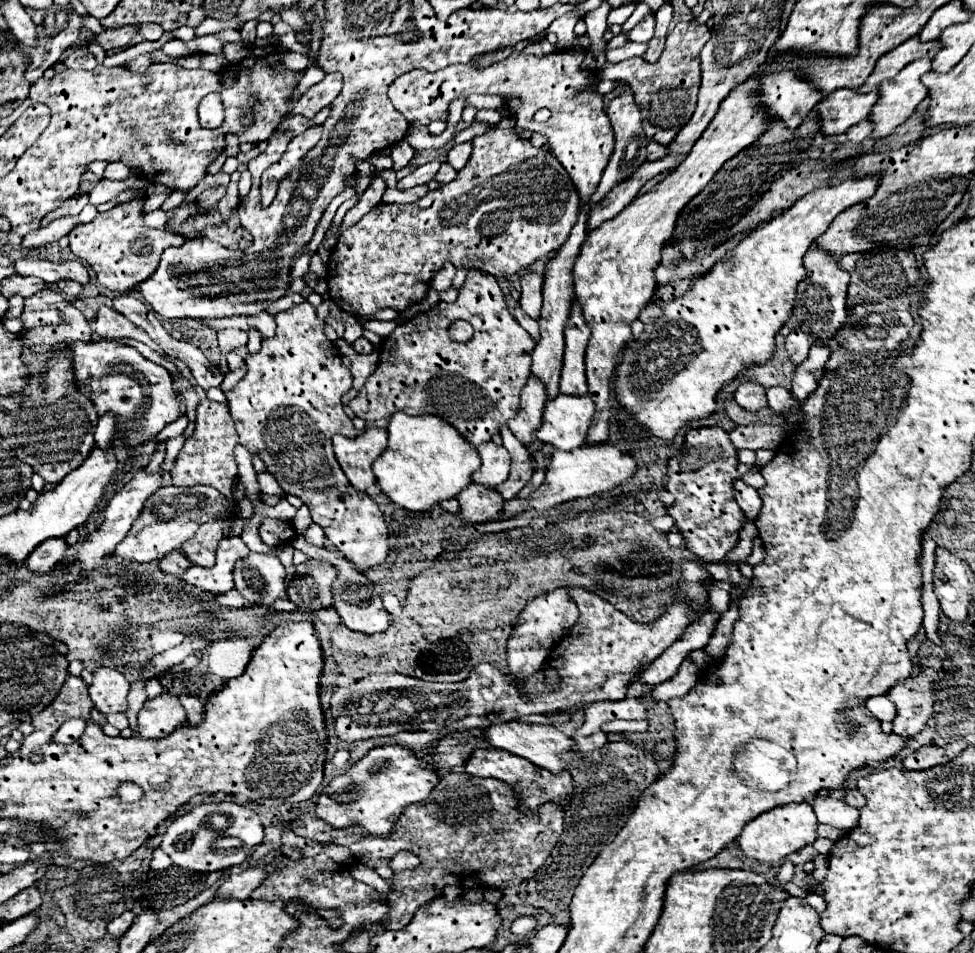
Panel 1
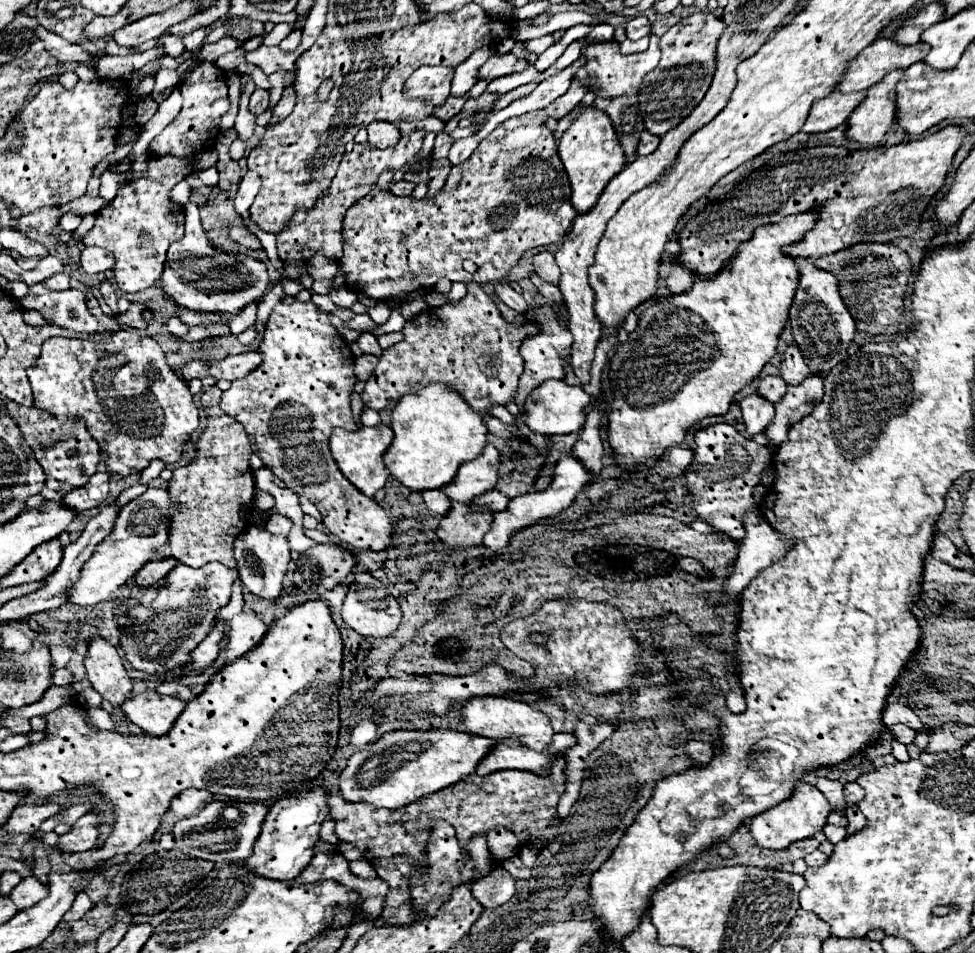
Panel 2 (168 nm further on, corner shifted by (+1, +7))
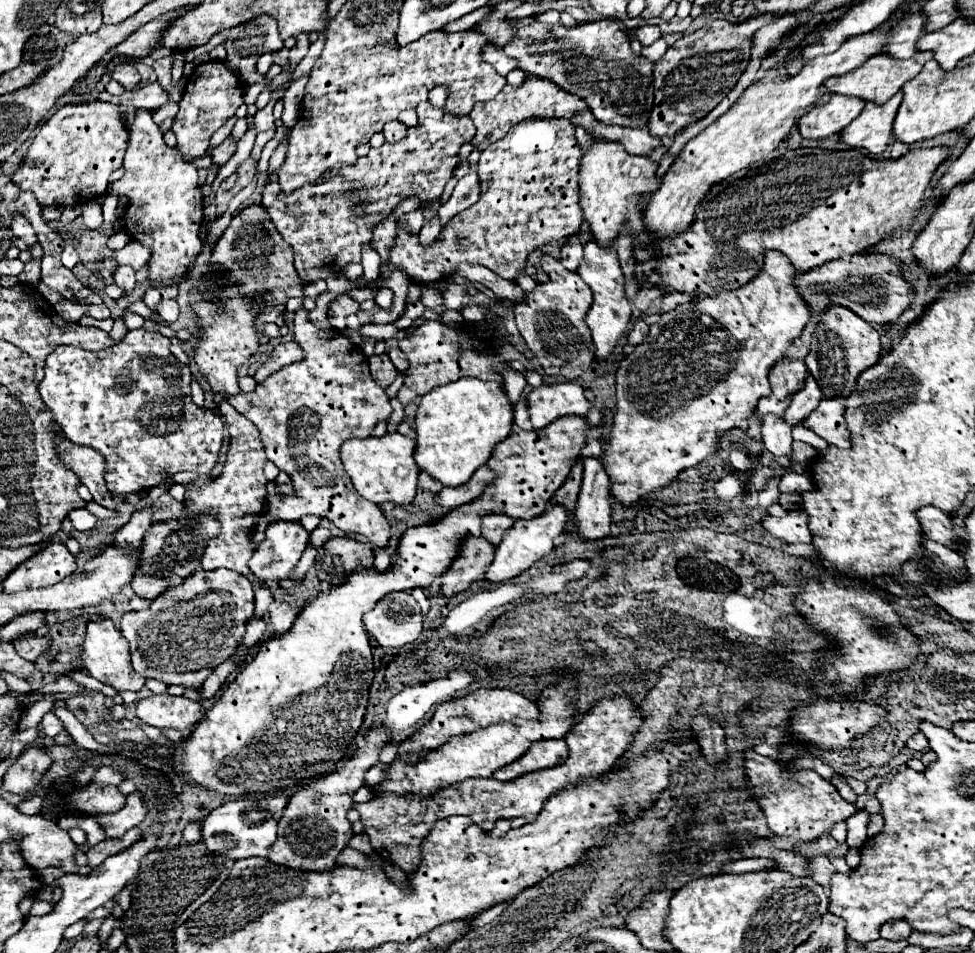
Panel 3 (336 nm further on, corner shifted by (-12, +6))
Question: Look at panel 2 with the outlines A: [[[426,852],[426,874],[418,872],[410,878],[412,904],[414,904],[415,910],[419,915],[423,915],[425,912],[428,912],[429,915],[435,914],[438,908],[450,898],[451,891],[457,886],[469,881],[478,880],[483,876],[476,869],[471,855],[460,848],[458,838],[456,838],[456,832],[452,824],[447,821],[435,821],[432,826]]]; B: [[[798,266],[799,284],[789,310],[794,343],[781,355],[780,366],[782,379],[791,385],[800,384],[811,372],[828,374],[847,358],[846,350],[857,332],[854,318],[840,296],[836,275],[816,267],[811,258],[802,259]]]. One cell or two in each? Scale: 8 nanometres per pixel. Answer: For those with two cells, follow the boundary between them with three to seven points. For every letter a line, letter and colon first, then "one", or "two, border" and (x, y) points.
A: one
B: two, border (793, 343), (803, 354), (810, 372)

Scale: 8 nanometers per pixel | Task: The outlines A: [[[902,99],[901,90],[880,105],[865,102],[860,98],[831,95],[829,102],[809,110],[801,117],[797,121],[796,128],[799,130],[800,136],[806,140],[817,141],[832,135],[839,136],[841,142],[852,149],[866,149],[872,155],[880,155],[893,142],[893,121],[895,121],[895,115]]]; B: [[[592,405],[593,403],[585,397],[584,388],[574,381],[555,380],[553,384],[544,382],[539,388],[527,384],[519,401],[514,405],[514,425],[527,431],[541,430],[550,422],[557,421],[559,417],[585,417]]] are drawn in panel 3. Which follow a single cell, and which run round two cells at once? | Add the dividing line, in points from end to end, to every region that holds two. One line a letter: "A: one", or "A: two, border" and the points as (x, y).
A: two, border (866, 102), (853, 119), (839, 135)
B: two, border (533, 388), (527, 396), (527, 413), (533, 428)

